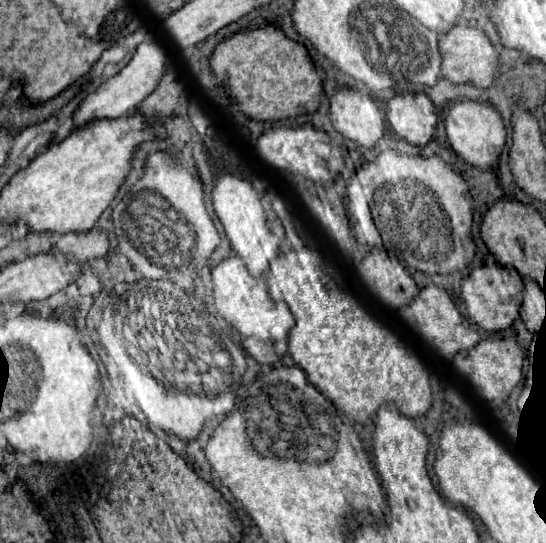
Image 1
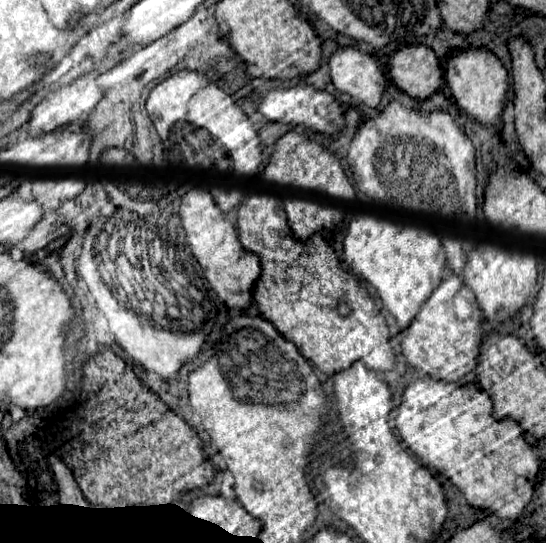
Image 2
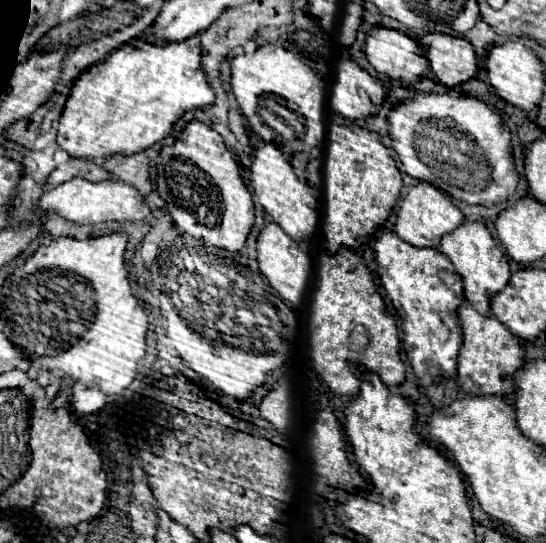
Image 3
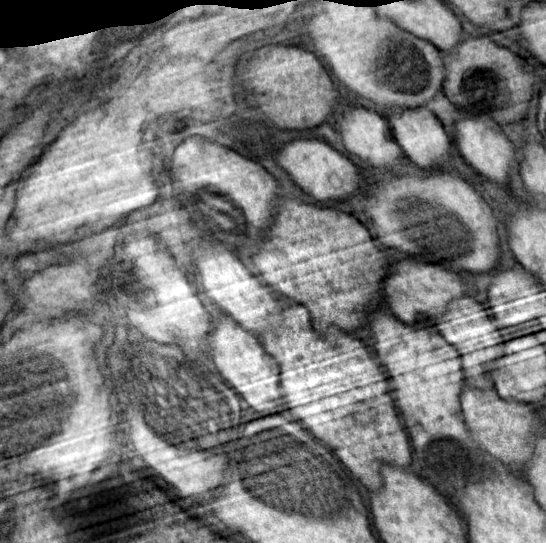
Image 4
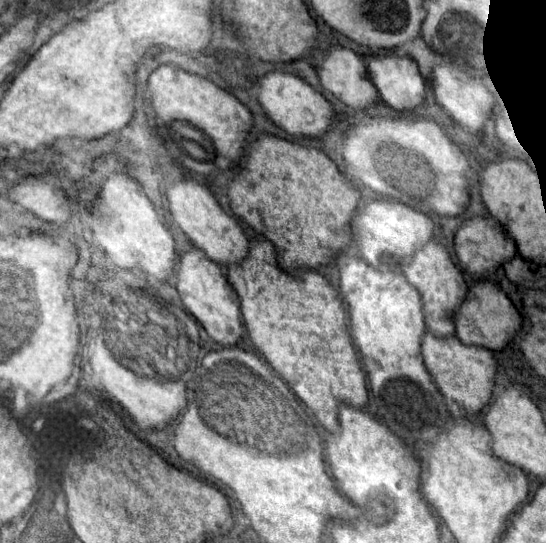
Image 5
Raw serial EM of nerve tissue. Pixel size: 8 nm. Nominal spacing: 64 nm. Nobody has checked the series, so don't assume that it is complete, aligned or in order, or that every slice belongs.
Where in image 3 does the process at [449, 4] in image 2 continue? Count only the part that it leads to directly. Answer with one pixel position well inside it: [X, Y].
[530, 13]

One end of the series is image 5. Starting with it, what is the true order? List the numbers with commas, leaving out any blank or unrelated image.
5, 4, 3, 1, 2

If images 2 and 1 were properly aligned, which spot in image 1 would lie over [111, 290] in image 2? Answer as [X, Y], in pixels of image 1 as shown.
[129, 352]

